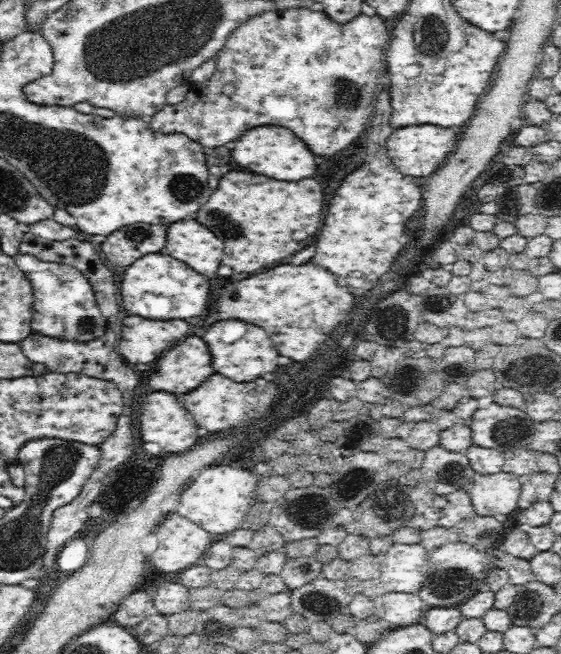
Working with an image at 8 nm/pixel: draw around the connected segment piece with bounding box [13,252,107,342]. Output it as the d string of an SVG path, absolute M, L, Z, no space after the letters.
M18 252L13 257L34 292L32 331L72 342L90 342L105 333L107 320L96 304L92 286L80 270L67 264L44 262L33 254Z

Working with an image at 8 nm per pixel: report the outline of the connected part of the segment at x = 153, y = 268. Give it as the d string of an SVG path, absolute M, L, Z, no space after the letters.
M146 254L128 266L122 280L124 308L132 308L146 318L190 318L198 316L206 308L208 300L208 278L186 266L177 258L166 254Z

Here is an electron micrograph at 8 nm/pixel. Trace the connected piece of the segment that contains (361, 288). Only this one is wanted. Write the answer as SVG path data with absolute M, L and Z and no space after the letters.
M384 88L378 94L376 100L376 110L374 110L374 118L370 122L370 134L368 134L368 156L364 160L364 164L354 170L352 174L348 174L340 186L340 190L336 192L324 228L318 234L318 248L316 248L316 256L312 258L312 262L316 266L324 266L326 270L330 270L336 280L340 282L340 286L348 288L350 294L354 296L362 296L364 292L372 290L376 286L376 282L392 268L394 260L398 258L400 250L404 248L400 244L400 236L404 234L404 224L410 220L410 216L420 208L420 186L414 184L414 178L410 176L402 176L396 166L392 166L392 159L386 156L386 144L388 138L393 134L394 130L390 126L390 116L392 116L392 106L390 106L390 90Z

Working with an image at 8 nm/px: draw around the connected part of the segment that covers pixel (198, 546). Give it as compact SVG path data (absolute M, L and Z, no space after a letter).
M178 514L160 522L154 534L158 549L150 561L162 572L182 572L201 563L204 552L211 545L210 534L206 530Z

